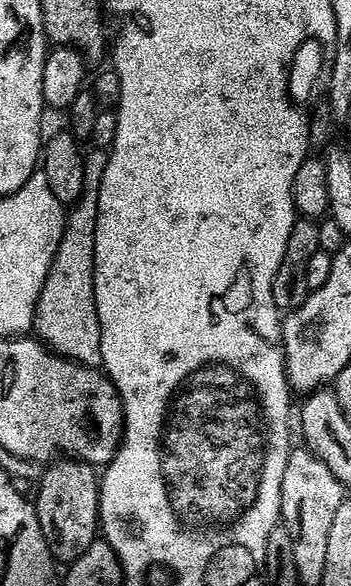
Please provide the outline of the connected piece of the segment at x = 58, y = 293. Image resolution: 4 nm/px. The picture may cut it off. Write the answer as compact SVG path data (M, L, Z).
M92 148L85 153L84 191L67 211L58 252L54 252L46 284L38 296L34 323L35 337L45 346L63 358L95 367L101 365L101 360L100 325L94 304L94 228L98 216L98 188L107 163L107 149Z

